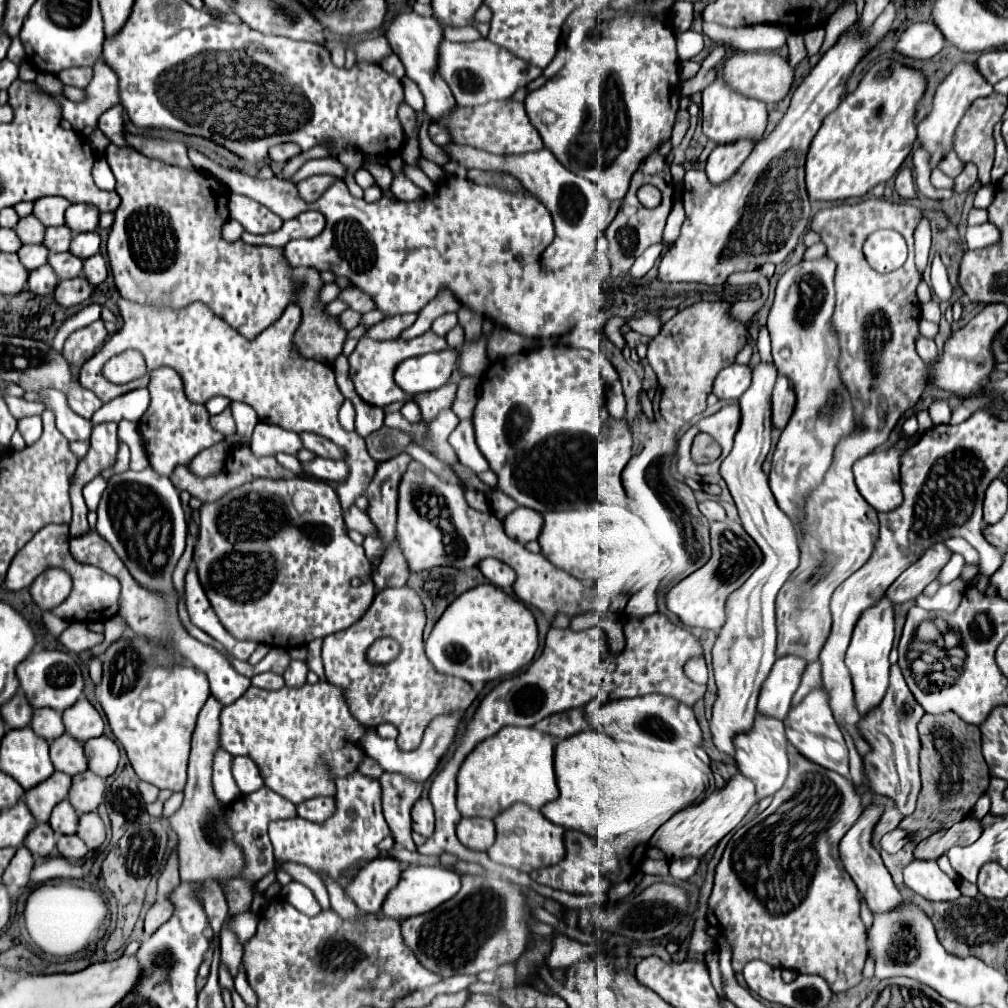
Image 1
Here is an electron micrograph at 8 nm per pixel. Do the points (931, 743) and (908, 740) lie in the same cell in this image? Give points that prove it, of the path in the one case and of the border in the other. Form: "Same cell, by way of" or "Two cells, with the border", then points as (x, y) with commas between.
Two cells, with the border (907, 819), (915, 812), (917, 797), (921, 790), (919, 773), (921, 740), (917, 727), (925, 713)

